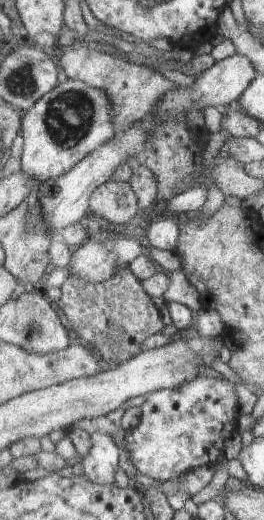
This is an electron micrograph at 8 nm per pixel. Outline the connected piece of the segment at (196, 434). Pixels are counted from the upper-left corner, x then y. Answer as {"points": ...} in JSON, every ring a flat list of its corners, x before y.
{"points":[[198,375,193,381,174,389,161,389,151,393,142,407,140,424,125,437,125,449,129,451,139,473,160,483,177,480,193,469,219,464,224,459,225,441,236,433,239,413,239,397,235,383,225,377,213,378]]}

